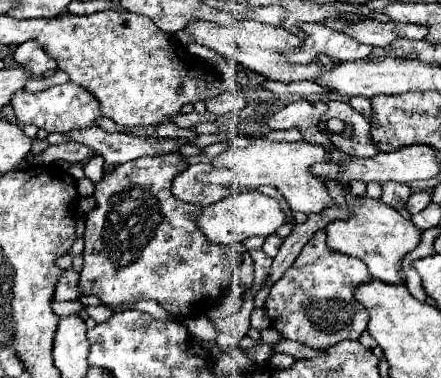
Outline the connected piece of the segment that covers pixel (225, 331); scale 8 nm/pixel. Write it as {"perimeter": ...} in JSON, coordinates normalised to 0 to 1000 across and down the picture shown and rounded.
{"perimeter":[[[560,783],[560,794],[551,799],[546,820],[533,825],[528,836],[515,836],[506,847],[483,847],[483,862],[492,873],[492,894],[488,905],[497,910],[497,921],[519,921],[519,915],[537,915],[542,899],[560,884],[565,873],[565,836],[574,820],[574,783]]]}

